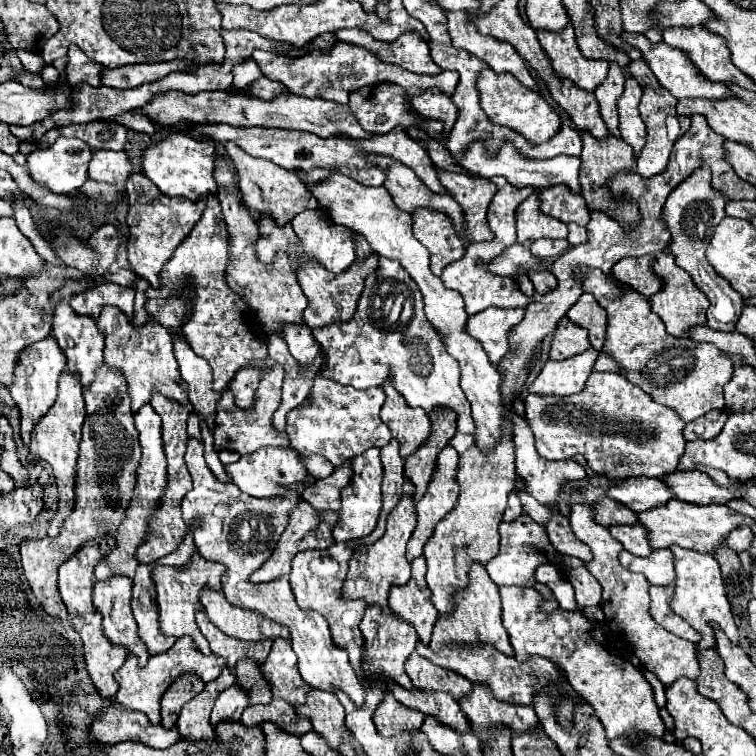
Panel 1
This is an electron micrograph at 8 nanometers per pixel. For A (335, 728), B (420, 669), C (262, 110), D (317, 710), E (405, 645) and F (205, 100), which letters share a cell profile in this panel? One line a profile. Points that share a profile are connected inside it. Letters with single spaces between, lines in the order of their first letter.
A D
B
C F
E

